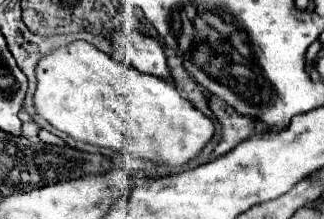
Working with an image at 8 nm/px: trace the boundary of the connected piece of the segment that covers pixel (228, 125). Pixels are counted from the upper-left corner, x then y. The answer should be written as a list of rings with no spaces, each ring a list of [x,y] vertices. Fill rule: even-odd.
[[[216,95],[208,97],[208,107],[214,109],[214,117],[222,125],[222,139],[216,145],[216,149],[212,151],[212,159],[216,159],[216,157],[228,153],[240,141],[244,141],[246,137],[252,135],[252,131],[254,131],[254,119],[248,117],[248,115],[240,115],[230,105],[226,105],[224,101],[220,101]]]

